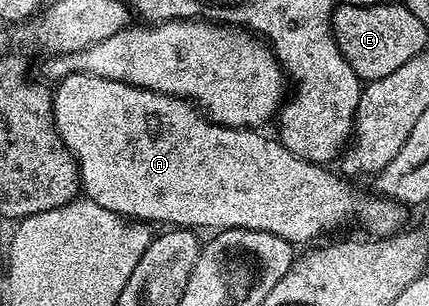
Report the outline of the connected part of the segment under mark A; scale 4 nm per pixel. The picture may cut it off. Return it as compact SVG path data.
M71 72L71 73L70 73L70 75L69 75L69 76L65 76L65 77L64 77L64 78L63 78L63 80L61 80L61 82L60 82L60 83L59 83L59 84L58 84L58 85L57 85L57 87L55 87L55 88L54 88L54 89L53 89L53 92L52 92L52 95L53 95L53 97L54 97L54 125L55 125L55 126L56 126L56 130L57 130L57 131L58 131L58 133L59 133L59 134L60 134L60 138L61 138L61 139L63 139L63 140L65 140L65 141L69 141L69 143L70 143L70 146L71 146L71 147L72 147L72 148L74 148L74 151L75 151L75 152L78 152L78 158L77 158L77 160L76 160L76 161L77 161L77 163L78 163L78 175L79 175L79 177L80 177L80 188L81 188L81 191L82 191L82 192L83 192L83 193L85 193L85 195L86 195L86 196L87 196L87 197L89 197L89 199L91 199L91 200L94 200L94 201L95 201L95 202L96 202L96 203L97 203L97 204L99 204L99 205L100 205L100 206L104 206L104 210L112 210L112 211L113 211L113 212L114 212L114 213L115 213L115 214L116 214L116 215L117 215L117 216L125 216L125 217L127 217L127 218L136 218L136 219L146 219L146 220L148 220L148 221L149 221L149 222L155 222L155 220L159 220L159 222L160 222L160 223L162 223L162 224L166 224L166 225L162 225L162 226L177 226L177 227L178 227L178 228L179 228L179 229L191 229L191 230L201 230L201 229L200 229L200 228L210 228L210 229L209 229L209 230L221 230L221 229L223 229L223 228L251 228L251 229L252 229L252 230L260 230L260 231L261 231L261 232L267 232L267 233L268 233L268 234L276 234L276 235L277 235L277 236L279 236L279 237L280 237L280 238L284 238L284 239L285 239L285 240L288 240L288 241L290 241L290 243L291 243L291 244L293 244L293 245L295 245L295 246L301 246L301 244L306 244L306 243L307 243L307 244L306 244L306 245L309 245L309 244L310 244L310 243L311 243L311 242L314 242L314 241L310 241L310 242L309 242L309 240L314 240L314 239L316 239L316 238L317 238L317 236L322 236L322 235L324 235L324 234L325 234L325 232L334 232L334 231L336 231L336 230L337 230L337 228L338 228L338 227L340 227L340 226L341 226L341 224L346 224L346 223L348 223L348 222L349 222L349 220L350 220L350 219L352 219L352 218L353 218L353 216L354 216L354 211L356 211L356 210L357 210L357 208L358 208L358 204L357 204L357 202L356 202L356 201L354 201L354 188L353 188L353 186L352 186L352 185L350 185L350 184L353 184L353 183L350 183L350 182L347 182L347 181L346 181L346 180L345 180L345 179L343 179L343 177L342 177L342 176L341 176L341 175L338 175L338 174L335 174L335 176L333 176L333 174L332 174L332 173L330 173L330 172L329 172L329 171L330 171L330 170L331 170L331 169L330 169L330 168L329 168L329 167L326 167L326 166L323 166L323 165L320 165L320 164L309 164L309 163L308 163L308 161L306 161L306 160L301 160L301 158L300 158L300 157L298 157L298 156L297 156L297 155L296 155L296 154L292 154L292 153L291 153L291 152L290 152L290 151L288 151L288 149L287 149L287 148L285 148L285 146L283 146L283 144L281 144L281 142L279 142L279 140L277 140L277 139L276 139L276 138L271 138L271 137L270 137L270 140L269 140L269 138L268 138L268 137L266 137L266 136L261 136L261 135L262 135L262 134L263 134L263 133L262 133L262 132L261 132L261 131L258 131L258 130L255 130L255 129L252 129L252 128L229 128L229 127L228 127L228 126L224 126L224 125L223 125L223 124L217 124L217 123L216 123L216 122L212 122L212 121L211 121L211 120L209 120L209 119L208 119L208 118L207 118L207 117L206 117L206 116L205 116L205 115L204 115L204 114L203 114L203 113L202 113L202 112L201 112L201 111L199 111L199 109L198 109L198 108L197 108L197 107L195 107L195 105L194 105L194 104L193 104L193 103L191 103L191 101L189 101L189 100L184 100L184 99L182 99L182 97L181 97L181 96L165 96L165 95L164 95L164 94L160 94L160 93L159 93L159 92L153 92L153 91L152 91L152 90L144 90L144 89L143 89L143 88L137 88L137 87L136 87L136 86L132 86L132 85L131 85L131 84L125 84L125 83L124 83L124 82L118 82L118 81L116 81L116 80L109 80L109 79L108 79L108 78L100 78L100 77L99 77L99 76L93 76L93 75L92 75L92 74L80 74L80 73L79 73L79 72Z

